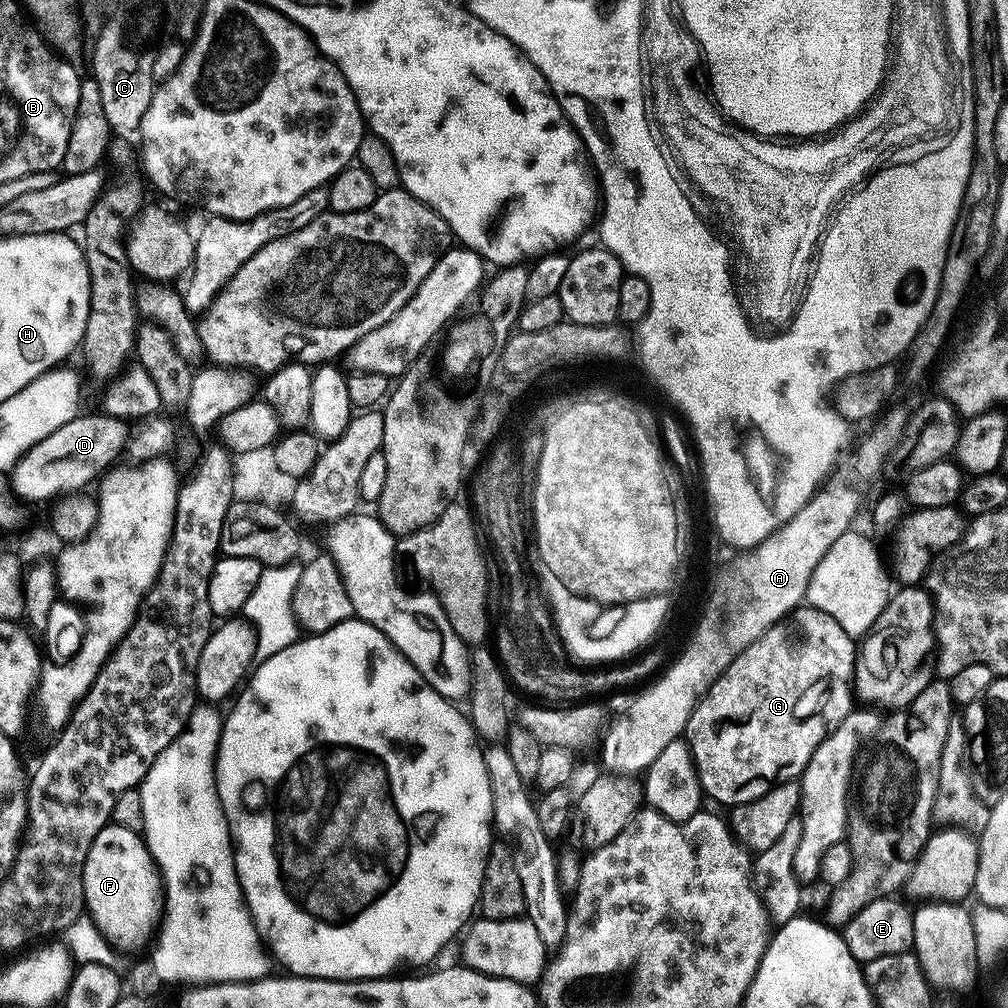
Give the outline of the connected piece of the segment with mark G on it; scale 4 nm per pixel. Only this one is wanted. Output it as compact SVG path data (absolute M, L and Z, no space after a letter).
M811 606L796 607L785 618L770 626L762 634L762 638L753 640L750 646L746 646L746 650L742 650L742 654L738 654L738 658L734 658L726 666L722 675L700 697L700 701L696 703L696 708L688 719L686 743L689 751L692 752L692 761L696 764L696 773L700 779L703 795L707 799L709 796L710 799L717 800L720 804L728 804L727 806L749 804L751 800L762 798L762 794L766 794L775 784L785 784L788 780L796 780L803 776L804 768L810 762L814 750L818 750L818 746L828 735L830 729L838 727L848 717L848 713L853 711L857 651L857 641L848 636L846 630L842 630L842 626L838 626L838 622L834 622L834 618L830 618L830 614Z

